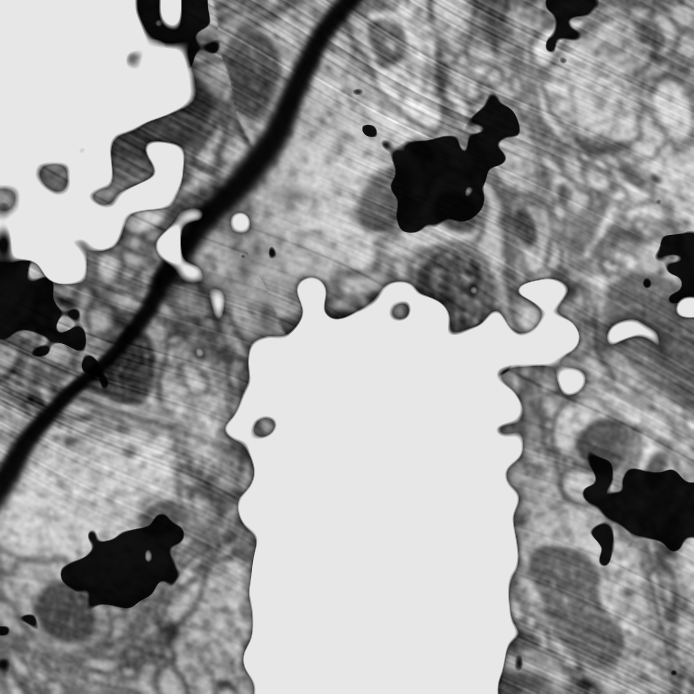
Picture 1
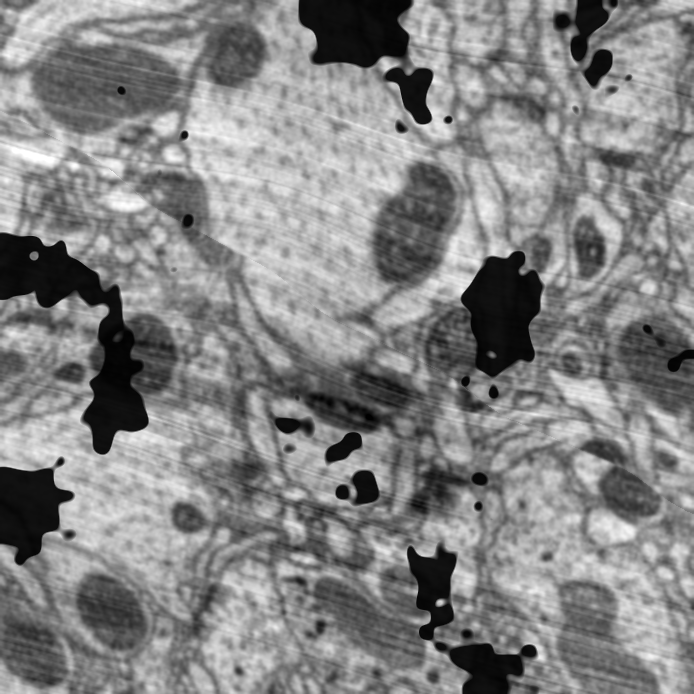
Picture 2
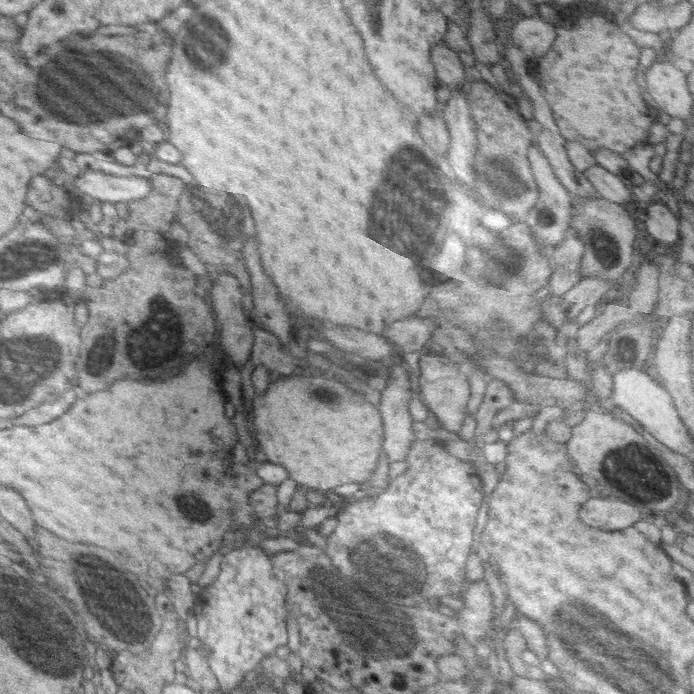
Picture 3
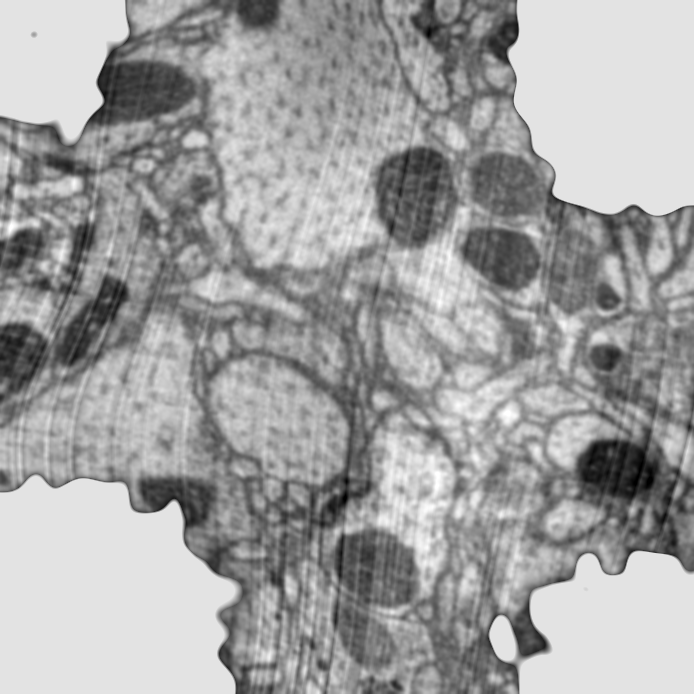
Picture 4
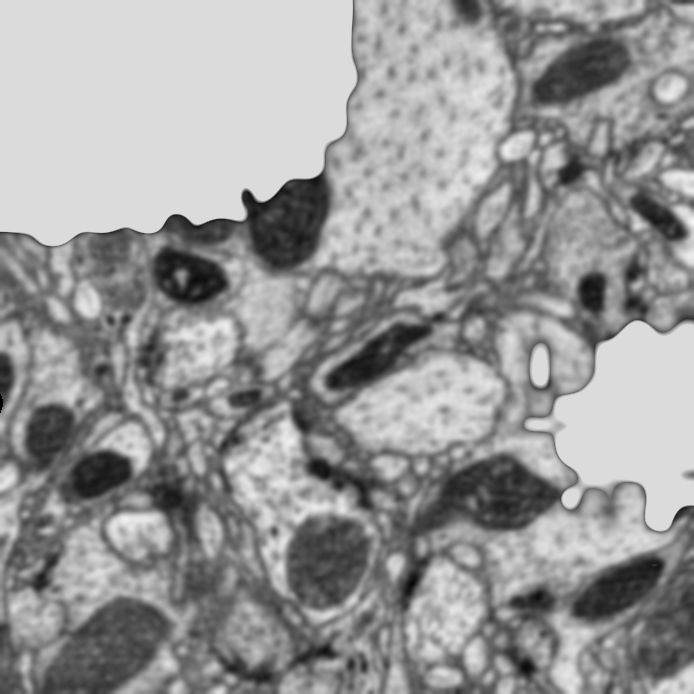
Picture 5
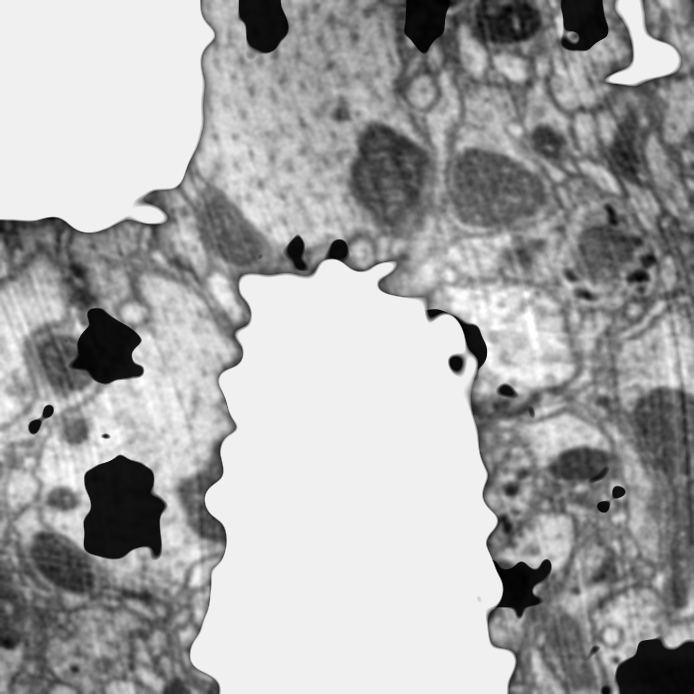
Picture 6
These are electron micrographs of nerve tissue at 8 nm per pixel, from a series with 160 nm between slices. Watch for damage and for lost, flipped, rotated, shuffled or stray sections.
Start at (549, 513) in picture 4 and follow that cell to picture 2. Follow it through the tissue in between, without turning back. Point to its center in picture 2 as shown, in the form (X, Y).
(608, 528)

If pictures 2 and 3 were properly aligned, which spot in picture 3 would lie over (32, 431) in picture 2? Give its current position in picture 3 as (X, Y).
(48, 433)

